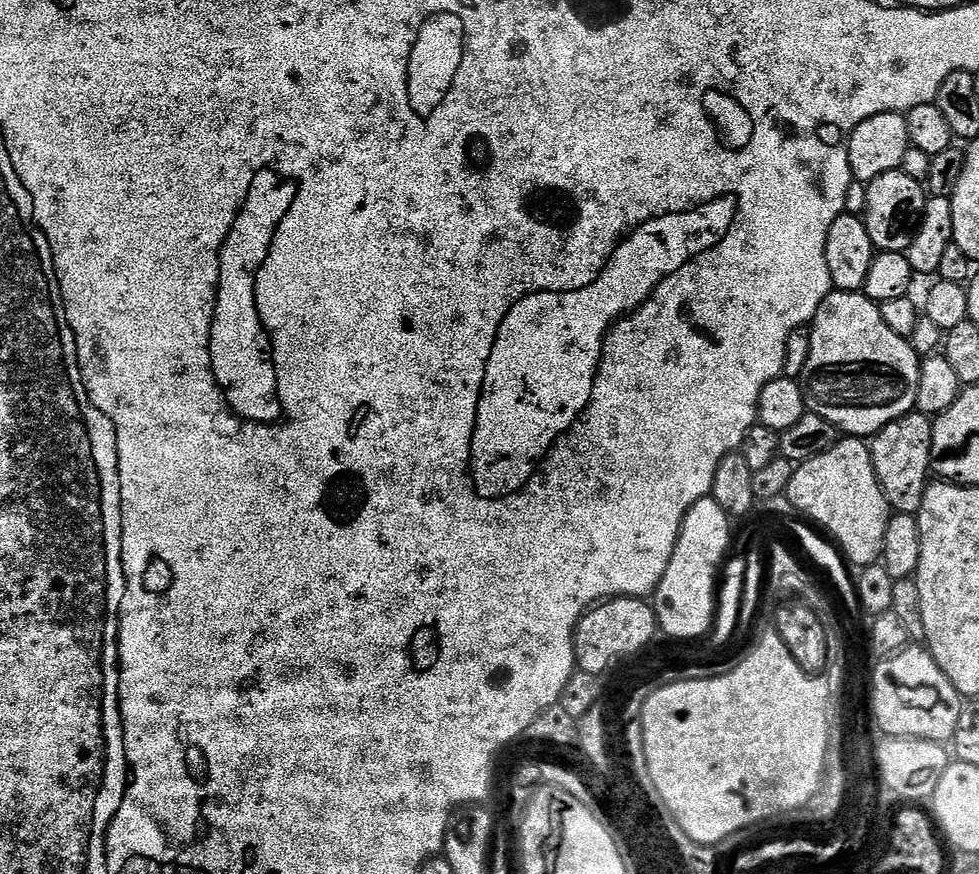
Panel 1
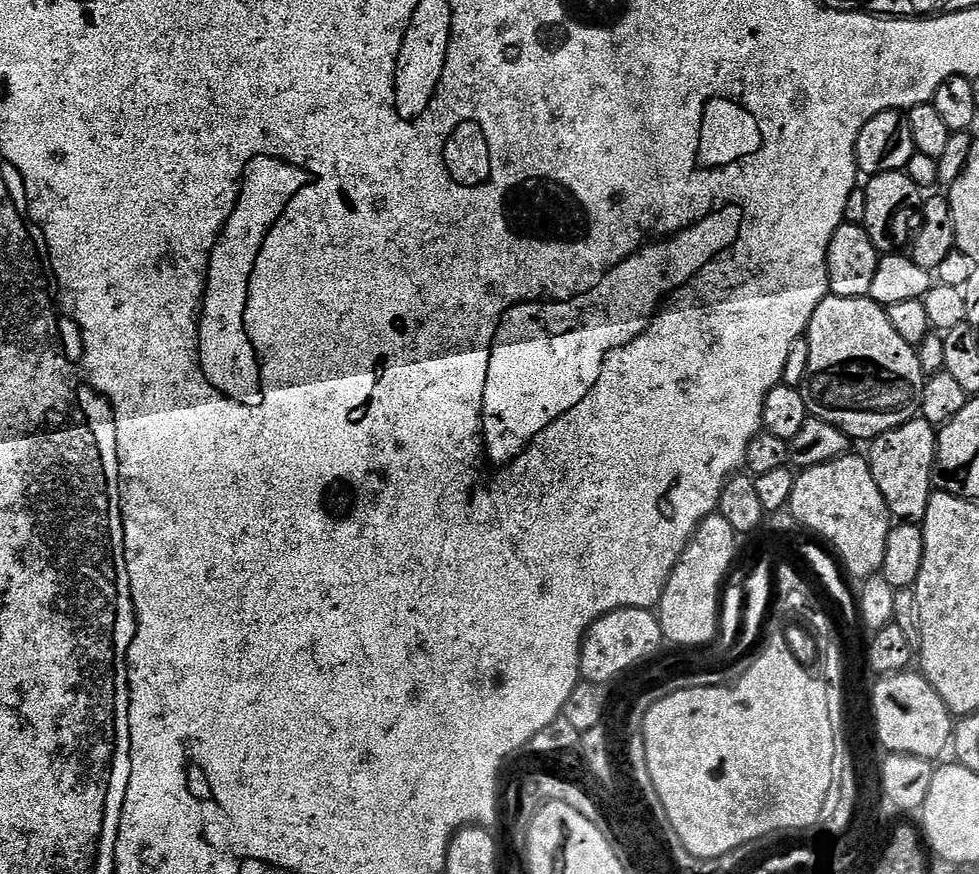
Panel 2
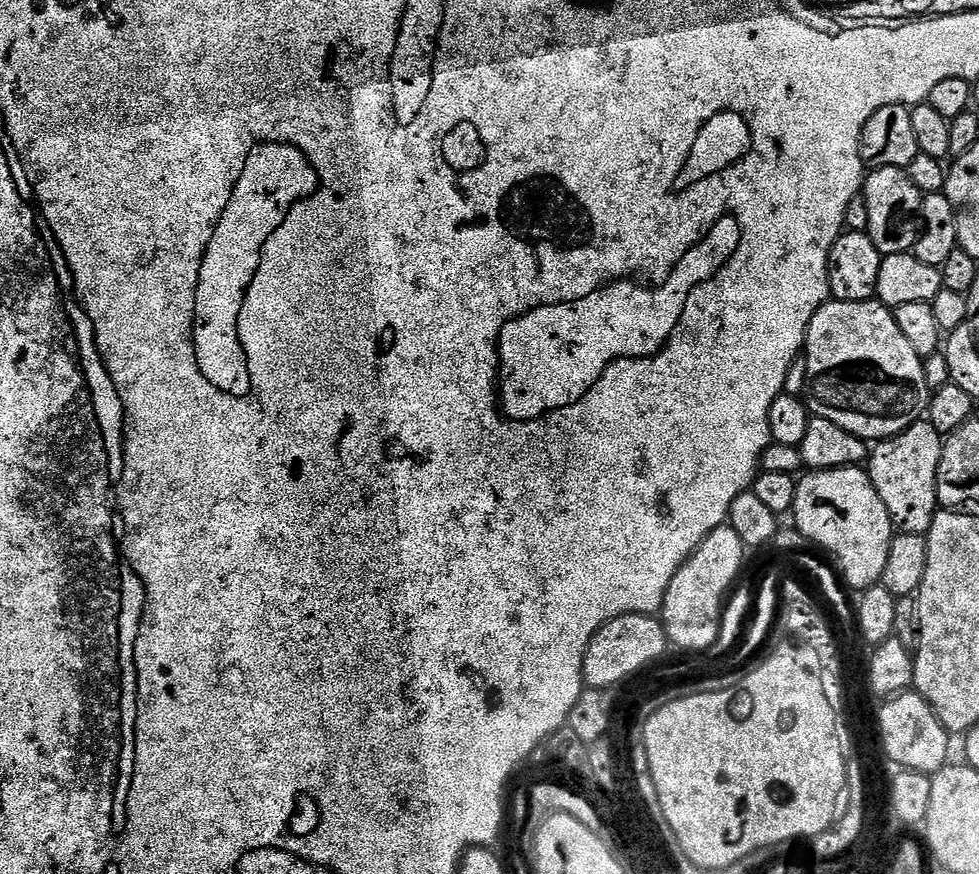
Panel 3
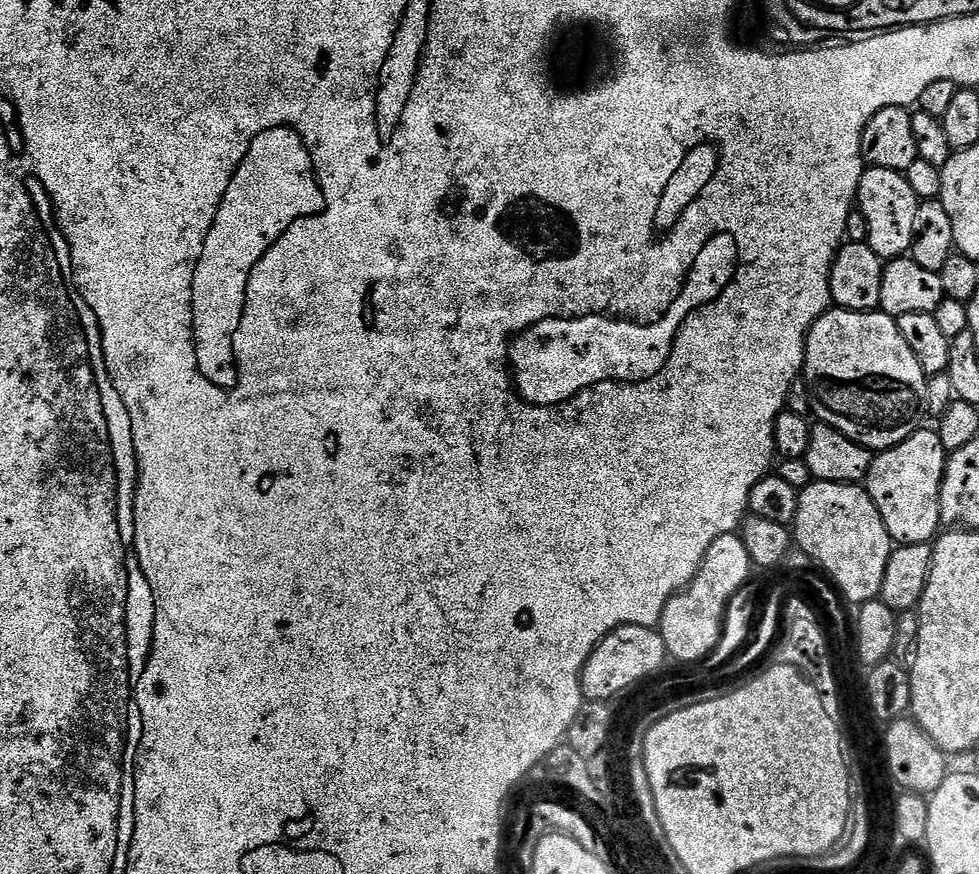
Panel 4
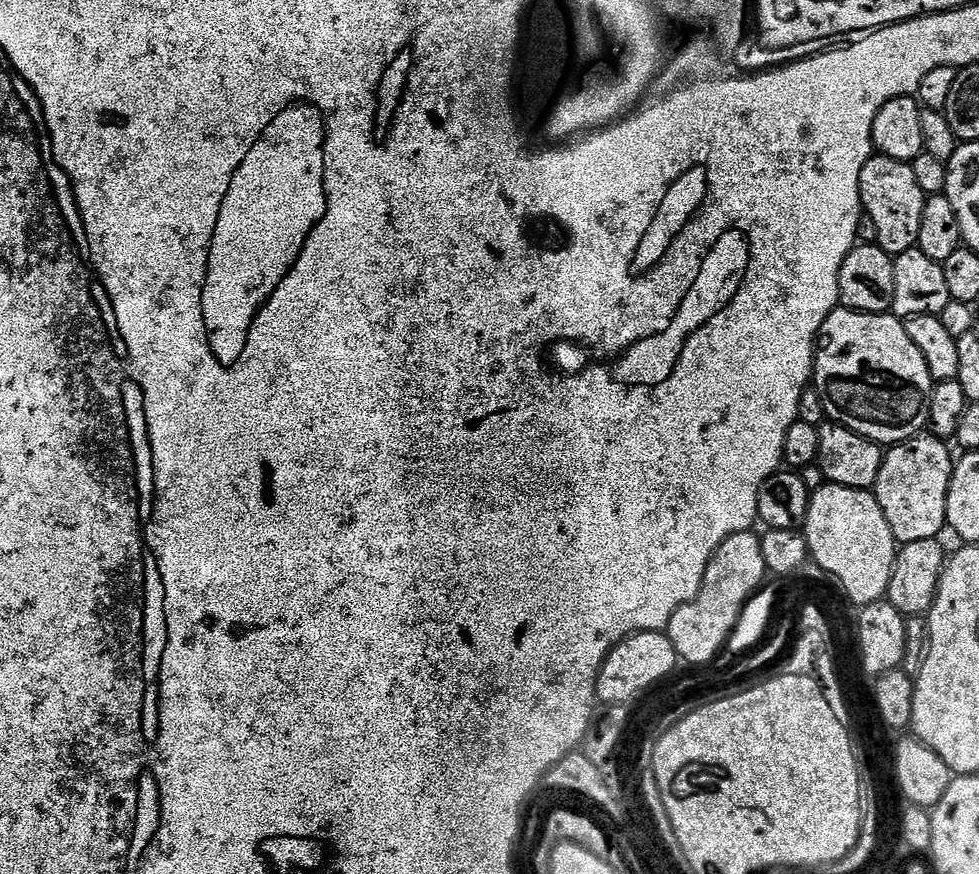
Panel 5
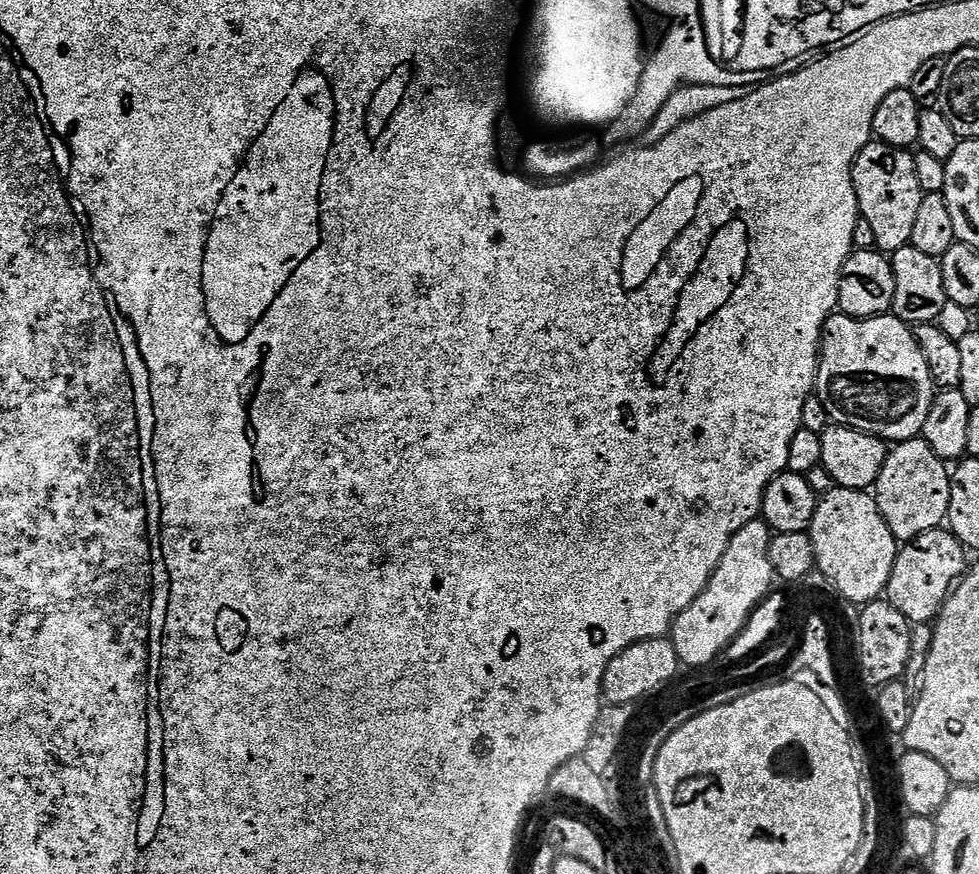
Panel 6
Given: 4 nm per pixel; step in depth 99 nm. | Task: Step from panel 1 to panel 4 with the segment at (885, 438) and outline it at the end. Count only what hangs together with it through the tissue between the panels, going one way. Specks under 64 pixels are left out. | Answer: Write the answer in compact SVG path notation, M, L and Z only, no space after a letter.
M927 426L917 428L914 434L893 448L875 453L866 477L866 487L897 545L927 544L937 539L942 528L940 491L949 455L939 431L932 429L931 432Z

